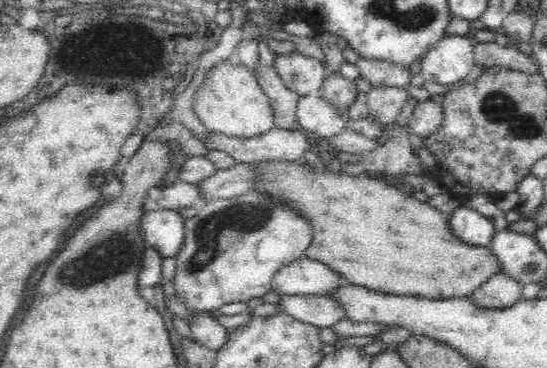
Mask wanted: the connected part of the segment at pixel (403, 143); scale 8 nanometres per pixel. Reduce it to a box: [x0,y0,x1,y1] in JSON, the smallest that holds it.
[333,120,422,176]

